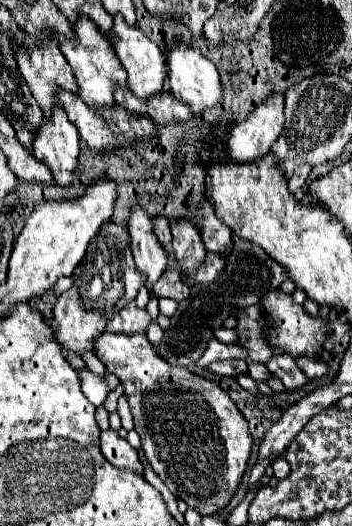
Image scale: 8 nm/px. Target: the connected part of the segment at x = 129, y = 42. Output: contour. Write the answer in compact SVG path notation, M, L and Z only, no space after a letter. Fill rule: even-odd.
M114 16L114 26L112 26L112 34L108 34L108 40L114 46L120 64L124 64L124 70L128 74L128 88L138 98L148 98L164 88L164 80L166 80L164 54L158 48L158 44L154 44L138 26L128 26L122 16Z

